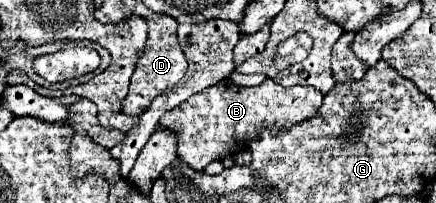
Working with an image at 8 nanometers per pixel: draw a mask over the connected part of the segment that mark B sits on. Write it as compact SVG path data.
M266 79L260 87L238 87L238 85L232 85L230 81L220 81L220 85L208 87L200 93L192 95L188 101L180 103L172 111L164 113L160 117L160 127L170 129L178 135L178 155L184 161L188 161L188 165L192 165L192 169L202 171L208 163L212 163L216 159L222 161L224 157L234 157L236 153L246 151L252 137L256 137L256 133L260 129L288 127L288 125L308 121L318 113L320 105L322 105L322 93L312 87L282 87L282 85L274 83L272 79Z

